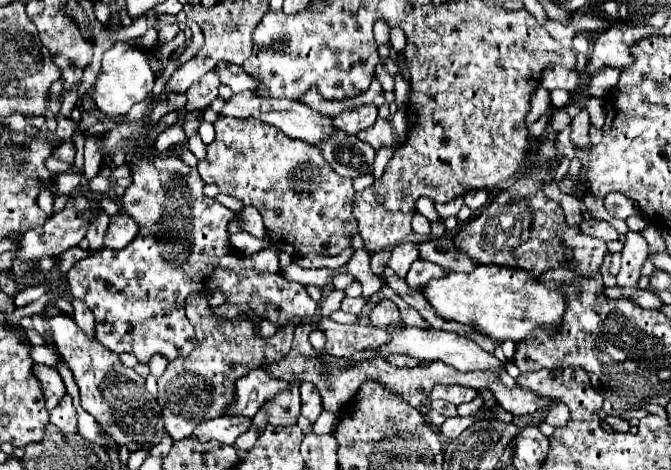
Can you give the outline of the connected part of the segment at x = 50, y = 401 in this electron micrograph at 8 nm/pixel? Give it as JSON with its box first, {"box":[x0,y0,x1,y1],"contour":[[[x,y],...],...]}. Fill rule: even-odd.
{"box":[33,364,65,412],"contour":[[[35,364],[33,372],[35,372],[35,376],[39,378],[39,382],[43,386],[47,412],[51,412],[61,402],[61,398],[65,396],[63,378],[59,376],[59,372],[55,368],[49,368],[49,366],[43,366],[43,364]]]}

